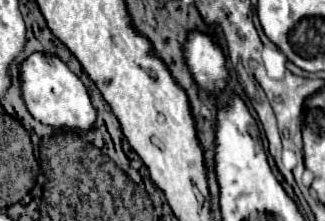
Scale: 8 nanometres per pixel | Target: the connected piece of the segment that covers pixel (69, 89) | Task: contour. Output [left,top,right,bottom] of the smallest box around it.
[18,52,96,130]

